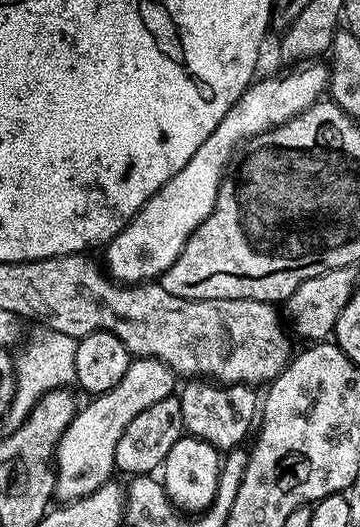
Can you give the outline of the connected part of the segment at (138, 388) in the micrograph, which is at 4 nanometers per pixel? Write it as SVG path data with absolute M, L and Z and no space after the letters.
M134 357L127 372L123 372L123 380L119 380L115 388L96 395L86 407L84 405L78 411L72 424L64 430L55 455L54 497L60 503L73 502L93 494L114 477L115 448L119 444L119 436L123 436L127 424L131 424L131 420L135 420L143 408L151 408L151 404L174 393L173 381L173 369L167 364L157 358Z

